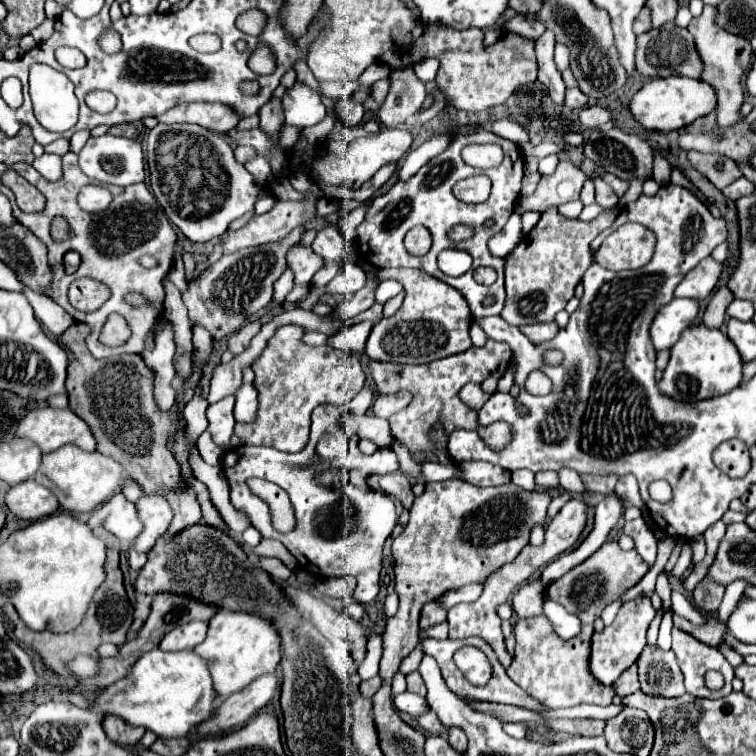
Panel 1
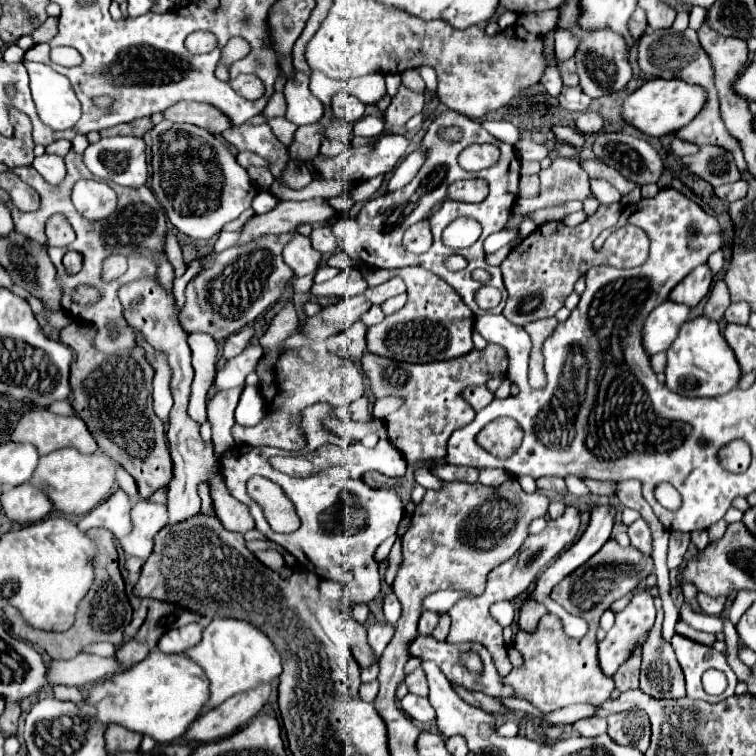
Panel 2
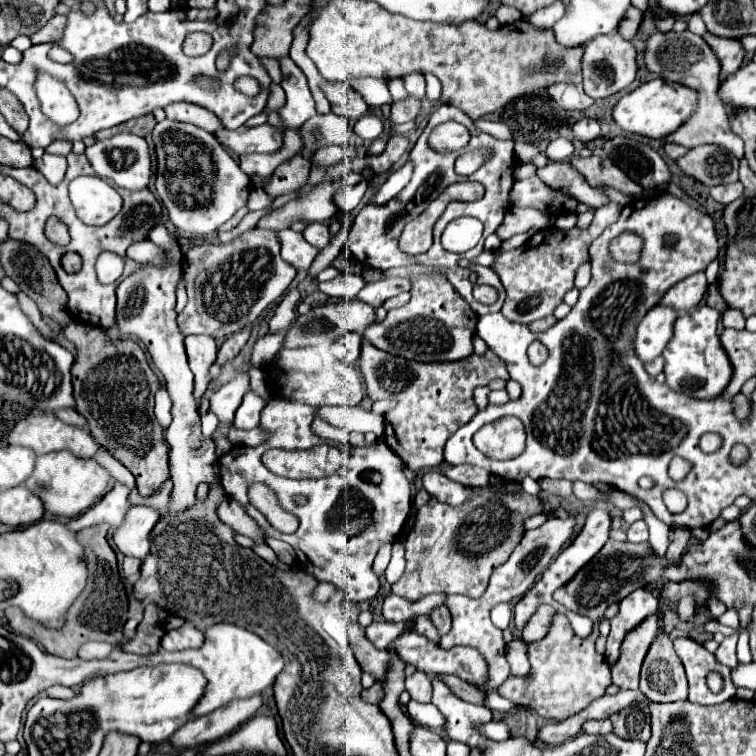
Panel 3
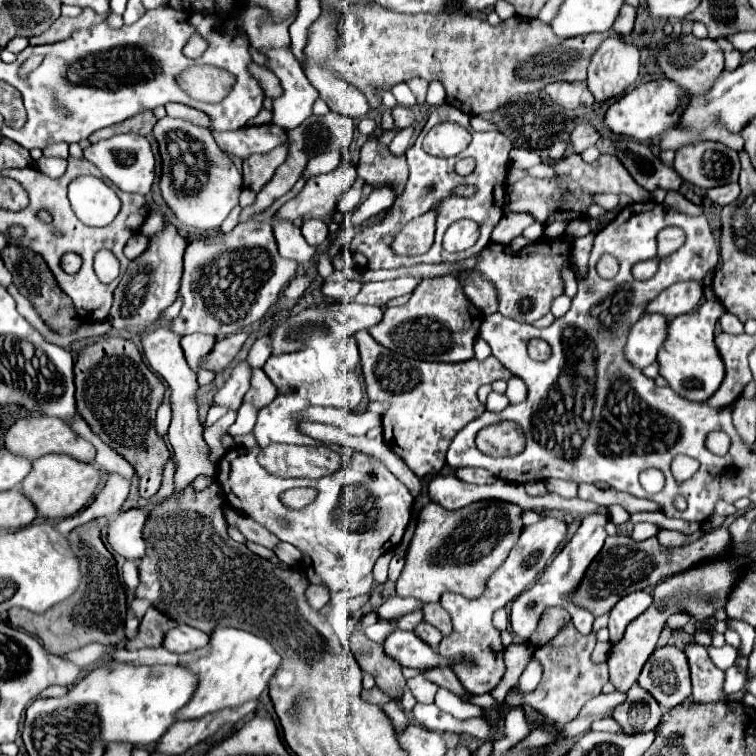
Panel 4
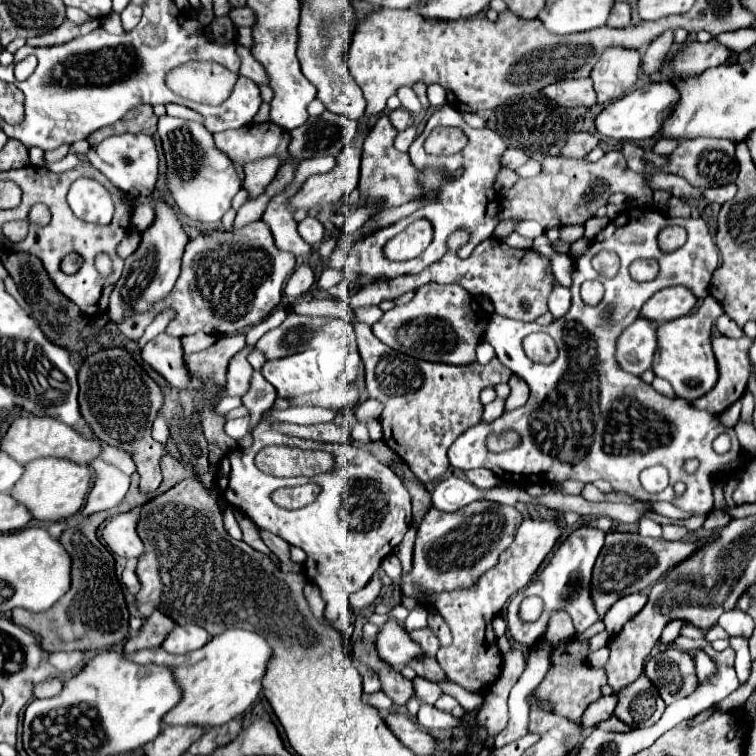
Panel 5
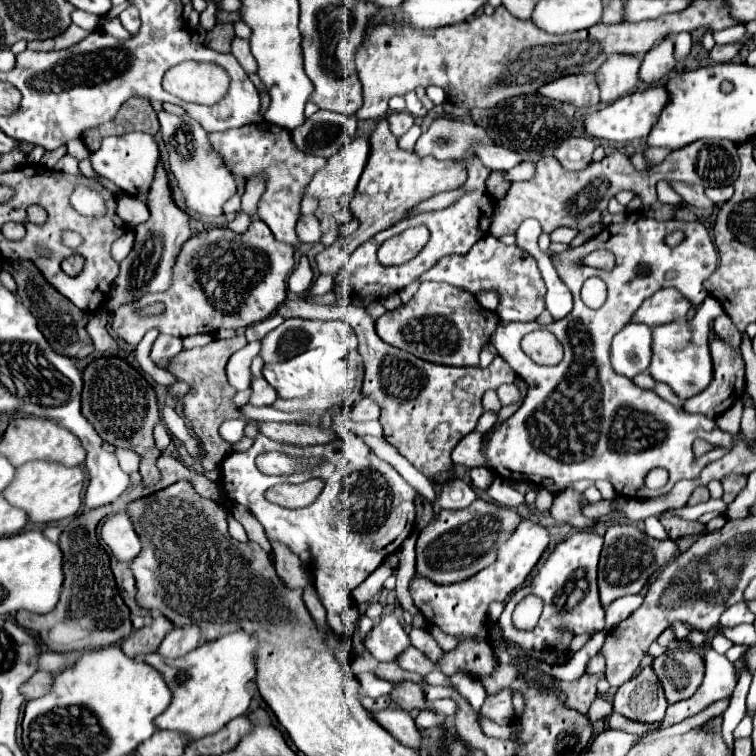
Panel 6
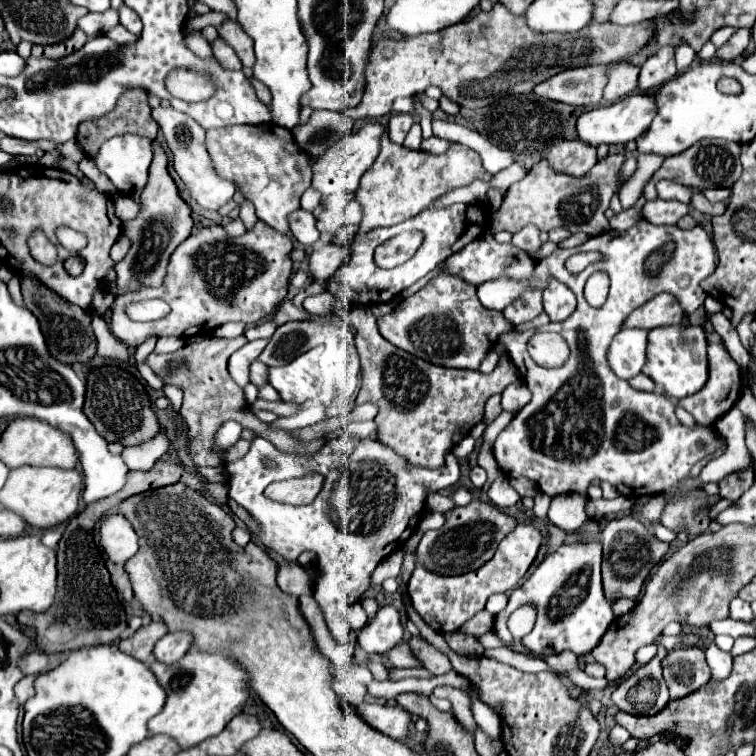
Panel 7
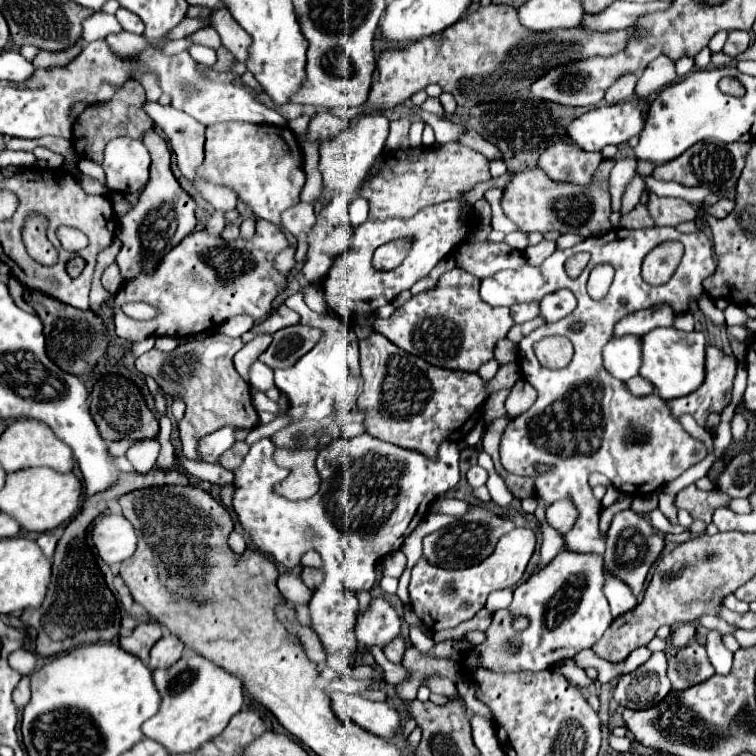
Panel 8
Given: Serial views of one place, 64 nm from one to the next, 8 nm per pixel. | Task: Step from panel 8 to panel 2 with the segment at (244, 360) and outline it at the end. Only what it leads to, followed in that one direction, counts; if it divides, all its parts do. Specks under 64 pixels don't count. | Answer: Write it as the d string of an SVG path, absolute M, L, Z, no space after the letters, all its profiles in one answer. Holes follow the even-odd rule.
M242 386L220 392L208 400L208 420L212 424L214 446L234 446L232 426L236 424L234 410L236 410L240 392L242 392Z

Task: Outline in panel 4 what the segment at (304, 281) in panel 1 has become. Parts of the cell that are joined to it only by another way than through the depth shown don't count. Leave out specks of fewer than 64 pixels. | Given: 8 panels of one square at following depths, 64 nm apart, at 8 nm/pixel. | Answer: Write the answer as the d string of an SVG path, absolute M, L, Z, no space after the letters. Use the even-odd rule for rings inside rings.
M276 222L274 224L274 236L278 242L278 252L282 258L290 258L296 260L298 264L308 264L314 260L316 256L316 248L310 246L300 228L296 228L294 224L288 222Z

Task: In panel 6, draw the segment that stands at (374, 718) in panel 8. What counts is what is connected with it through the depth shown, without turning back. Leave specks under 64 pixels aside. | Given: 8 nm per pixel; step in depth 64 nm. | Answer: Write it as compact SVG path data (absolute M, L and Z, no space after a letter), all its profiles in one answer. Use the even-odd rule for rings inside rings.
M392 706L382 712L372 712L372 716L378 720L378 724L382 724L384 730L396 736L396 740L402 742L404 746L414 750L422 748L422 734L420 730L416 730L416 724L406 710Z

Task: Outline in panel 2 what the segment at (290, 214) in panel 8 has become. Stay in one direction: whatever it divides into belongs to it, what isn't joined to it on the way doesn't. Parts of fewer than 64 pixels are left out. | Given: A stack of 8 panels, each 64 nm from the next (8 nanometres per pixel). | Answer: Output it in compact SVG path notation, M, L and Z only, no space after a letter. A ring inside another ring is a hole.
M330 226L314 228L312 234L310 234L310 240L312 240L312 248L322 252L322 254L334 256L340 250L340 240L336 238L336 234L332 232Z

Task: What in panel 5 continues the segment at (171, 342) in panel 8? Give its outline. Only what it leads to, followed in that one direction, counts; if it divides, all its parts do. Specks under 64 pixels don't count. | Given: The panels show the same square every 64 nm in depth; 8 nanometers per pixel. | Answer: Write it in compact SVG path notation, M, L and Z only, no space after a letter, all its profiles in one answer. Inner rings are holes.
M166 332L158 334L142 348L142 360L162 374L170 386L178 390L186 390L190 386L192 376L184 360L180 338L174 338Z

